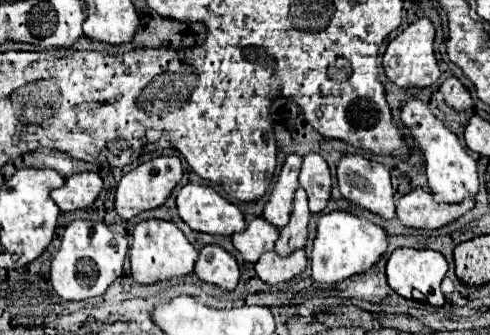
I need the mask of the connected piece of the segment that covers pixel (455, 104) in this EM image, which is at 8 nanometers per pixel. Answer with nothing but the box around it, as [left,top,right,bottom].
[440,77,472,111]

